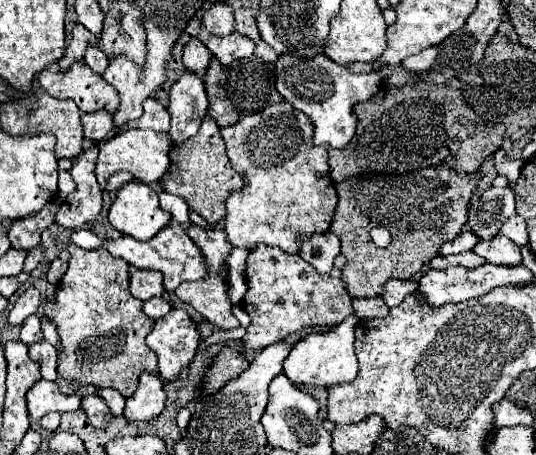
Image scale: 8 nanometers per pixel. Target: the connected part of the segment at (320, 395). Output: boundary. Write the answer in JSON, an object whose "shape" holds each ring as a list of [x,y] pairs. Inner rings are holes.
{"shape":[[[300,387],[300,389],[302,389],[302,391],[308,391],[308,393],[320,403],[320,413],[318,413],[318,415],[320,415],[320,419],[324,421],[326,415],[328,415],[328,413],[326,413],[326,397],[328,397],[328,391],[326,391],[324,387]]]}

